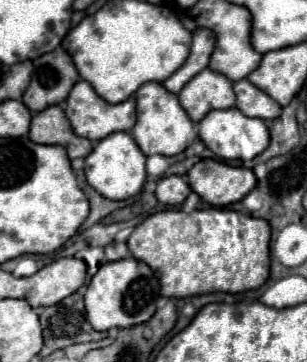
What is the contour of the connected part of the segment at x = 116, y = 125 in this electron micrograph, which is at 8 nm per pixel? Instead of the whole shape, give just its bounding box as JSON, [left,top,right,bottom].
[64,80,136,142]

